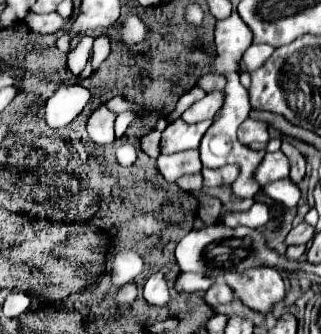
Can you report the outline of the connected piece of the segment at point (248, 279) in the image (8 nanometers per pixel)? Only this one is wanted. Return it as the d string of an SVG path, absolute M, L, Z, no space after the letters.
M229 267L225 276L239 299L243 299L245 305L249 305L255 311L269 313L271 307L277 301L285 299L285 283L279 275L279 271L269 267L252 268L238 271Z

